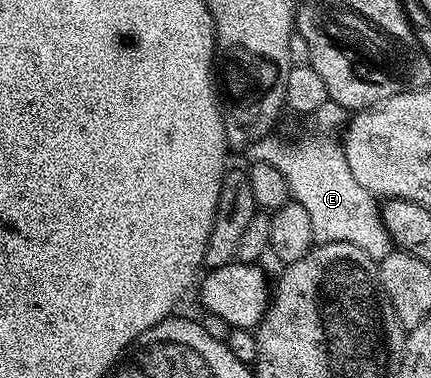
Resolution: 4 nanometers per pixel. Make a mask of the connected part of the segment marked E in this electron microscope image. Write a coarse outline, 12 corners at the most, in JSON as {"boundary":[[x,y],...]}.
{"boundary":[[341,143],[261,145],[312,217],[318,244],[348,242],[375,262],[392,251],[379,201]]}

